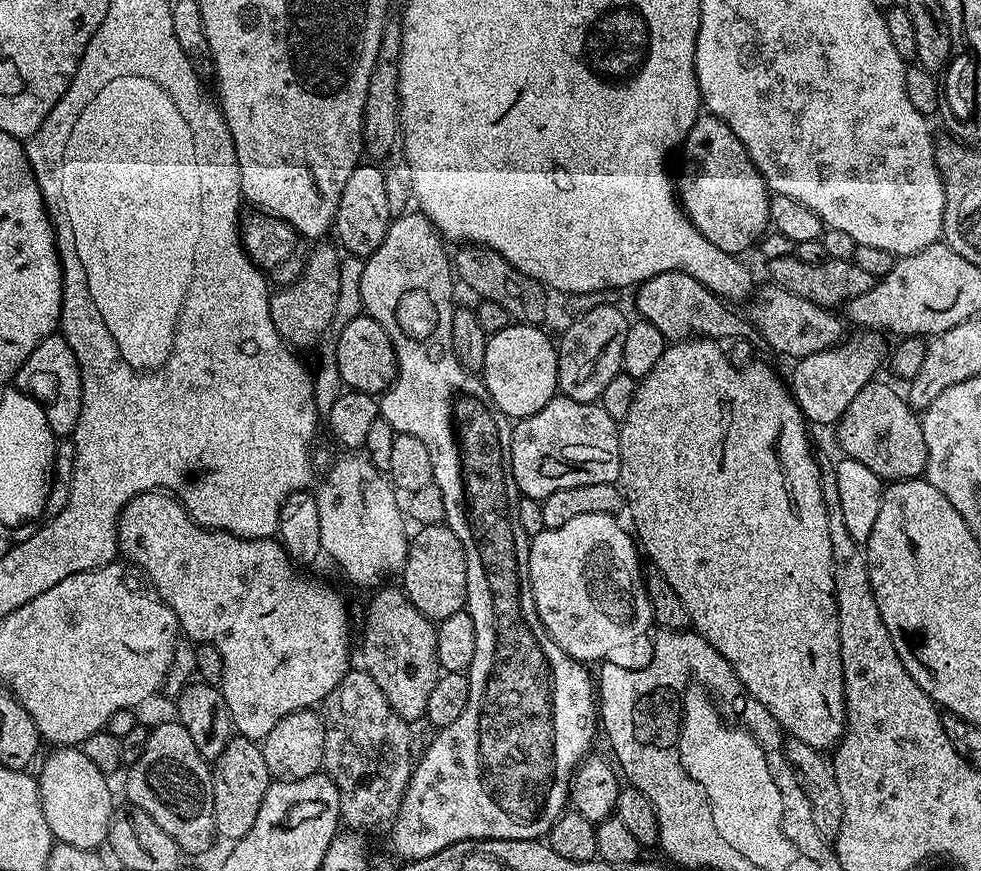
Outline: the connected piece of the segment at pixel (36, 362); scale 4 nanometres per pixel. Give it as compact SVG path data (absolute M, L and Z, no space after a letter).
M53 334L38 342L38 346L34 346L34 354L30 354L30 358L26 358L26 362L22 362L22 366L17 370L14 384L44 407L50 430L57 438L71 437L76 430L82 406L82 378L78 358L74 350L70 350L63 335Z

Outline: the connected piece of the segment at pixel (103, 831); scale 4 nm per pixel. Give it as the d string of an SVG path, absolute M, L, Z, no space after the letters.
M60 746L45 758L38 771L42 814L46 814L46 826L59 843L96 850L107 841L114 815L108 780L79 747Z

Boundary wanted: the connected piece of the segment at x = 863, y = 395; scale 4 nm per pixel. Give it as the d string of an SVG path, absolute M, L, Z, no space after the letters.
M873 382L854 394L854 402L846 406L846 414L834 425L836 440L847 459L862 462L885 482L914 480L924 476L928 461L926 440L920 425L921 417L888 384Z

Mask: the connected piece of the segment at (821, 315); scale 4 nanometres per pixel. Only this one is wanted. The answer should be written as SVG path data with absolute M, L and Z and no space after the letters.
M767 287L761 292L759 289L751 297L746 316L754 327L757 337L761 341L764 339L774 351L781 352L784 356L792 356L793 361L798 361L810 354L834 348L845 339L845 321L839 315L836 317L835 311L810 302L806 298L798 298L798 294L790 294L790 290L785 288Z

